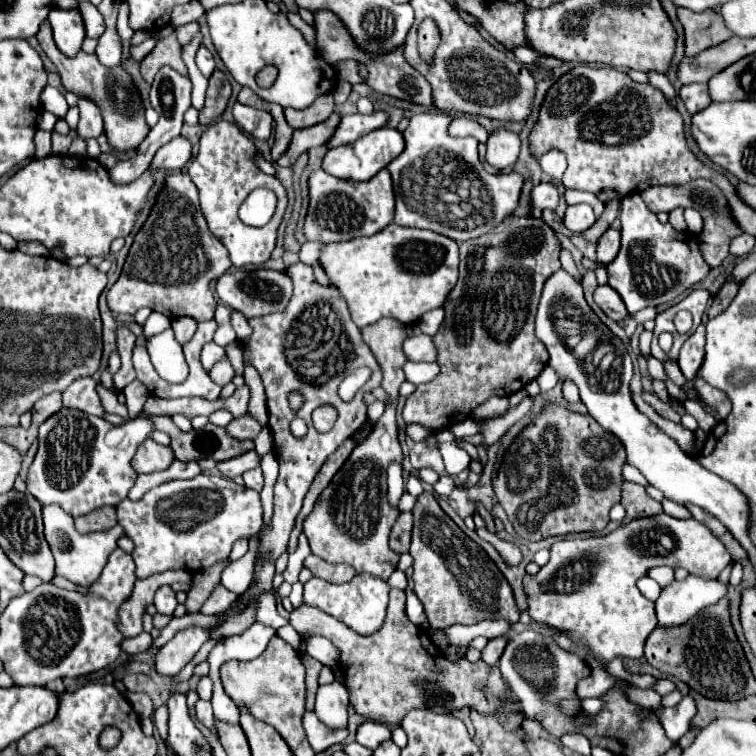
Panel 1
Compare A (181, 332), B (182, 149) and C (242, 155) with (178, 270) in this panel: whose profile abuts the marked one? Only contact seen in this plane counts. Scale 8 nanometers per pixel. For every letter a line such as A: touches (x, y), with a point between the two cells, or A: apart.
A: touches (186, 315)
B: touches (175, 170)
C: touches (205, 219)

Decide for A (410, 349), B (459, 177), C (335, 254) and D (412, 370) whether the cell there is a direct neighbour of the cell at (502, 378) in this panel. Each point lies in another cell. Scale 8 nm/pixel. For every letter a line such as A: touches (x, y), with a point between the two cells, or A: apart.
A: touches (435, 348)
B: touches (486, 232)
C: touches (458, 275)
D: touches (432, 378)

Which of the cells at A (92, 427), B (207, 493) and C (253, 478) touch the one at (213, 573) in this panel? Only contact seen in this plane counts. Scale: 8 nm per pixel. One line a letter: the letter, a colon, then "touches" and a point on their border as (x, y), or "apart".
A: apart
B: touches (211, 565)
C: apart

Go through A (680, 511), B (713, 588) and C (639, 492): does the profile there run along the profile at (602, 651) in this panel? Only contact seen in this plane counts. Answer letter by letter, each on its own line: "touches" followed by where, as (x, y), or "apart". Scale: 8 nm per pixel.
A: touches (675, 516)
B: touches (702, 576)
C: touches (641, 517)

